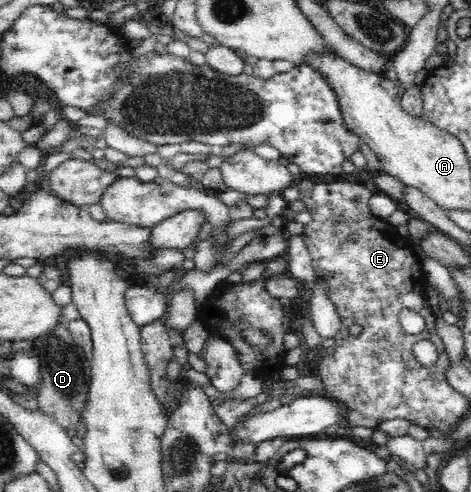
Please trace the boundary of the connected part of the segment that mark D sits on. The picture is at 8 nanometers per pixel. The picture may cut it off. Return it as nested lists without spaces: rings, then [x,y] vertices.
[[[62,317],[58,320],[58,326],[53,332],[38,336],[32,340],[36,352],[40,355],[41,362],[41,390],[38,392],[38,411],[42,415],[52,417],[58,427],[66,429],[68,437],[76,436],[76,428],[82,422],[86,409],[86,400],[89,398],[91,382],[91,362],[86,358],[78,344],[74,342],[71,332],[67,329],[67,323]]]

